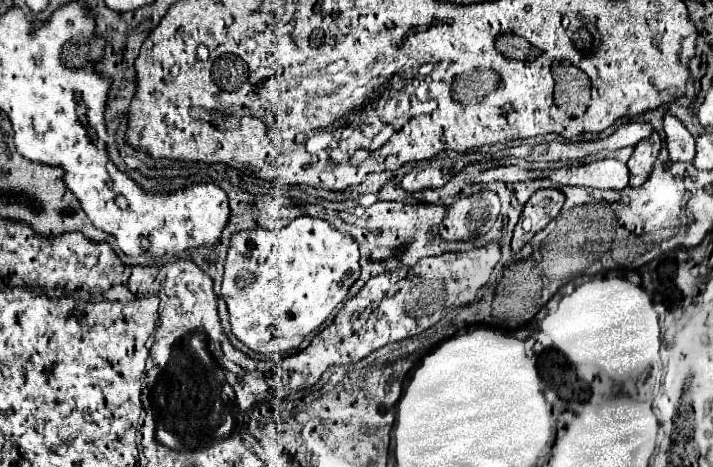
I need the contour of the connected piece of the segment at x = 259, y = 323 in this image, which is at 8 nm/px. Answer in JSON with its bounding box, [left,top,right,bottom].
[221,216,359,354]

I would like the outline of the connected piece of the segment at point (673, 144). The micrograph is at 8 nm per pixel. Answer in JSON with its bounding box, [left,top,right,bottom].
[665,114,695,162]

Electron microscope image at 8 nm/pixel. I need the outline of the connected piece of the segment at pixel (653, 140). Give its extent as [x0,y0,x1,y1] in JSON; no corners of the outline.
[627,132,661,186]

